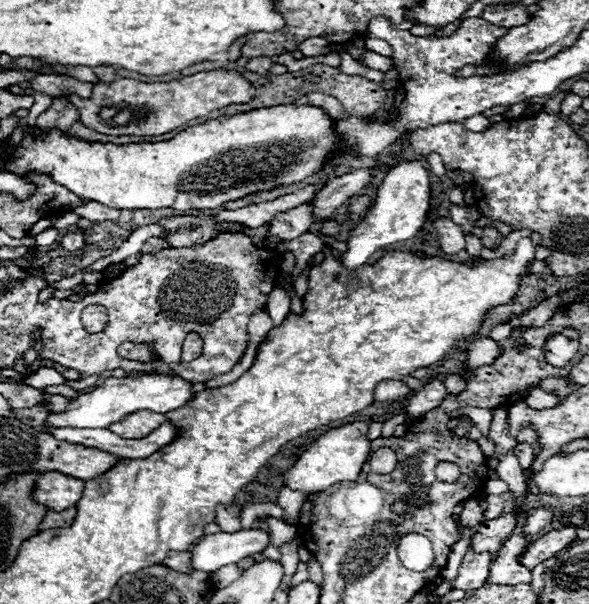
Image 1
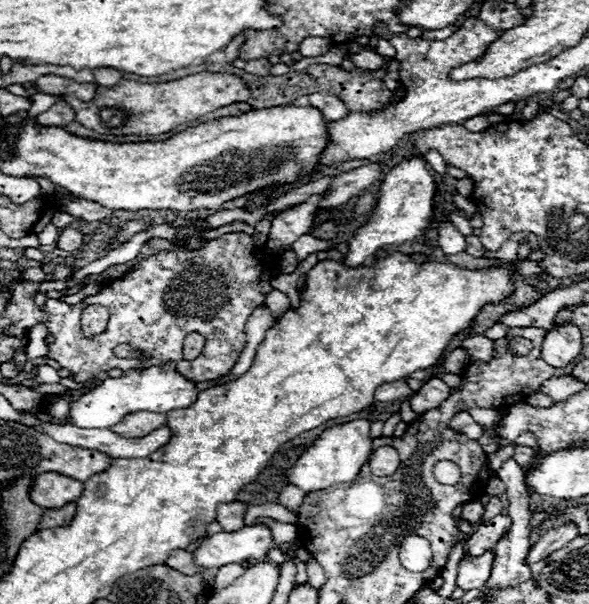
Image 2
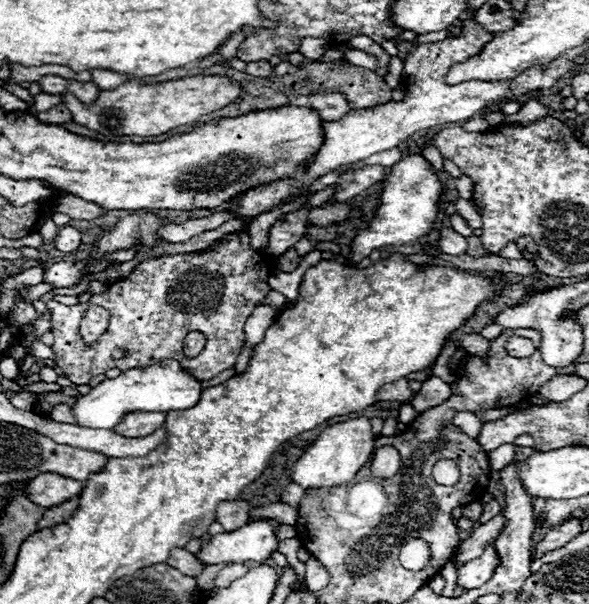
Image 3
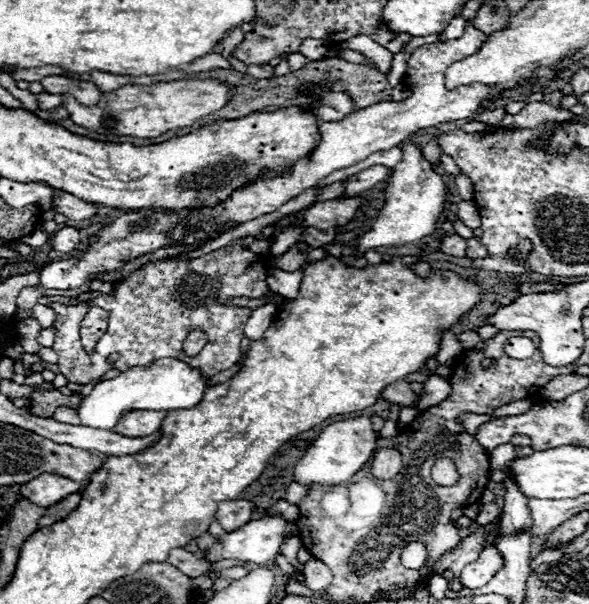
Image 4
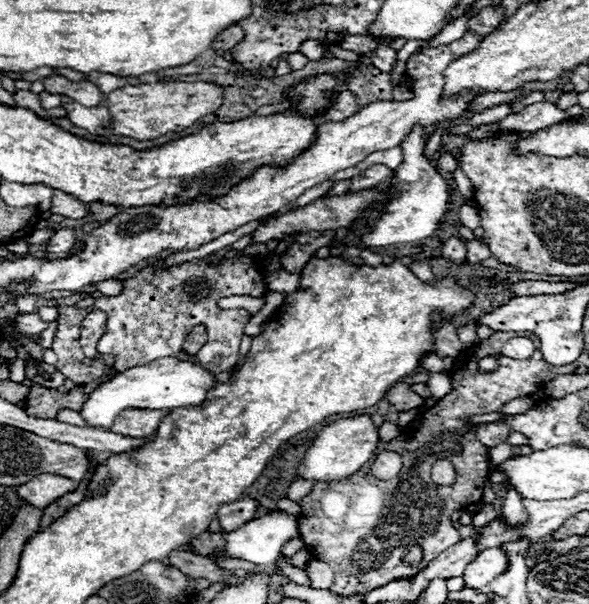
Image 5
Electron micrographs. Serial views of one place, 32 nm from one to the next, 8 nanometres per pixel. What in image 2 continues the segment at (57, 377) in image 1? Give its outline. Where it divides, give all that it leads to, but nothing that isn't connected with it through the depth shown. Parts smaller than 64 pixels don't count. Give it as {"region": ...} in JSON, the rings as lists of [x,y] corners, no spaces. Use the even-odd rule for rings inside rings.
{"region":[[[38,366],[36,378],[22,380],[20,384],[27,387],[36,387],[36,384],[58,384],[58,382],[60,382],[60,376],[52,366]]]}

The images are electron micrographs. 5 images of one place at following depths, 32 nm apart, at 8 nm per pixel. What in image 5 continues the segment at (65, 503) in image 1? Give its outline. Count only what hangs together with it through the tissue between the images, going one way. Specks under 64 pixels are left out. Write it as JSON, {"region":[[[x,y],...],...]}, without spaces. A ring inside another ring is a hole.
{"region":[[[36,476],[36,480],[16,488],[16,494],[34,508],[46,508],[62,494],[76,490],[76,486],[74,480],[64,480],[64,476]]]}

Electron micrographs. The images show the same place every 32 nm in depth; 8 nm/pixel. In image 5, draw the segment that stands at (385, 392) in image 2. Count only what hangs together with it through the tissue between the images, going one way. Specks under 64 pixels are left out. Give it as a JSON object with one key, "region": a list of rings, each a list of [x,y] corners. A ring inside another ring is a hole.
{"region":[[[398,382],[394,384],[388,392],[386,392],[386,400],[398,410],[398,412],[404,412],[404,410],[414,410],[418,406],[422,406],[422,396],[418,396],[416,392],[412,392],[410,384],[404,384],[404,382]]]}

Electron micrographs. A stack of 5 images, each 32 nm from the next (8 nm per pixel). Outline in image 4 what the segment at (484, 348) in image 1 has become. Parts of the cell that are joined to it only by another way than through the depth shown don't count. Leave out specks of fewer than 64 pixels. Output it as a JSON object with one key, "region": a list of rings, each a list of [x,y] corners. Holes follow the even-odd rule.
{"region":[[[466,330],[466,332],[458,334],[458,338],[460,338],[460,342],[462,342],[462,346],[466,350],[480,350],[480,348],[484,348],[484,340],[474,330]]]}

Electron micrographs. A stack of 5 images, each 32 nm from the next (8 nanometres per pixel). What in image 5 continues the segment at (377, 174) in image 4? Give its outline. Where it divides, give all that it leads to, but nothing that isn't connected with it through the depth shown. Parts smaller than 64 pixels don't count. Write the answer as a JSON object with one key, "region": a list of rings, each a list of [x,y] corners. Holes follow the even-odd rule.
{"region":[[[374,164],[374,166],[370,166],[368,170],[364,170],[360,176],[354,176],[354,178],[352,178],[350,192],[364,190],[364,188],[372,188],[372,186],[376,186],[376,184],[380,184],[380,182],[390,180],[392,174],[394,174],[394,172],[392,172],[388,166],[384,166],[384,164]]]}

